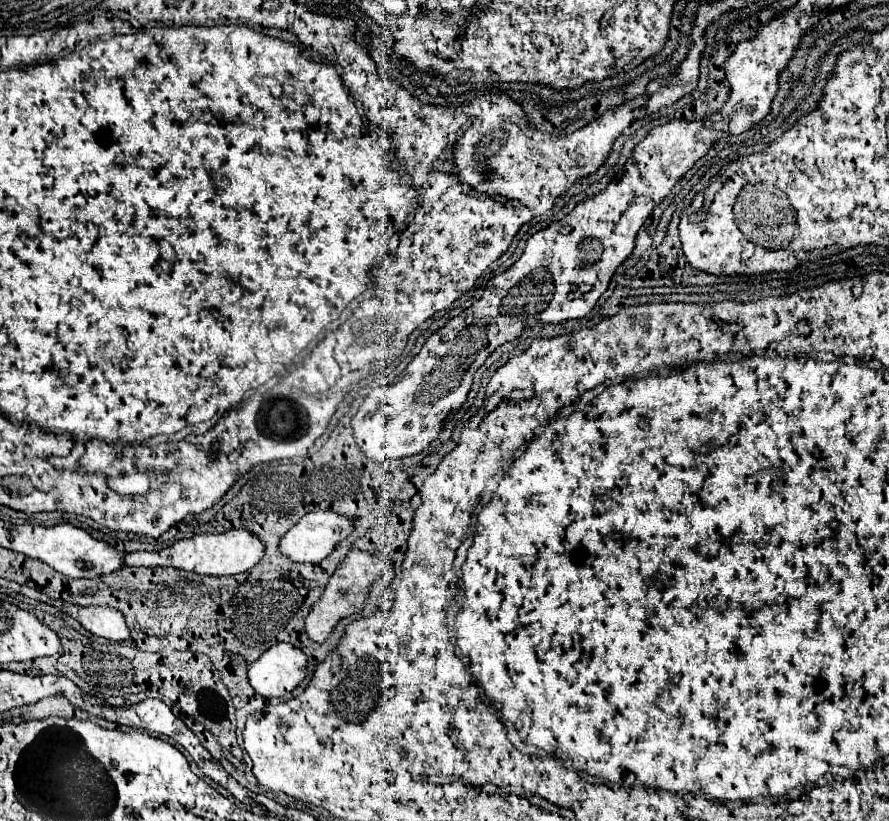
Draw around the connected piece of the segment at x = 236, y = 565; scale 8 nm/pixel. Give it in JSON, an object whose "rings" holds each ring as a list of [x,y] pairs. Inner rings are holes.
{"rings":[[[232,528],[222,534],[198,534],[194,538],[184,538],[160,552],[132,552],[126,556],[126,566],[172,566],[204,576],[230,576],[254,568],[262,560],[264,552],[266,546],[256,534],[246,528]]]}

